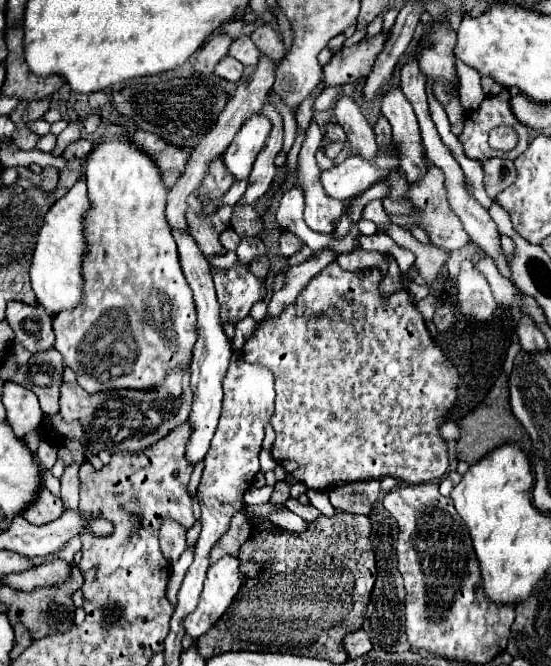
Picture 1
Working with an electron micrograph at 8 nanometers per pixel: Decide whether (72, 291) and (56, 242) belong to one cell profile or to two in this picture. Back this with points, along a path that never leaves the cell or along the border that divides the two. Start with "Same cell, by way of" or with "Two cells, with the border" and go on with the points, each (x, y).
Same cell, by way of (60, 269)

